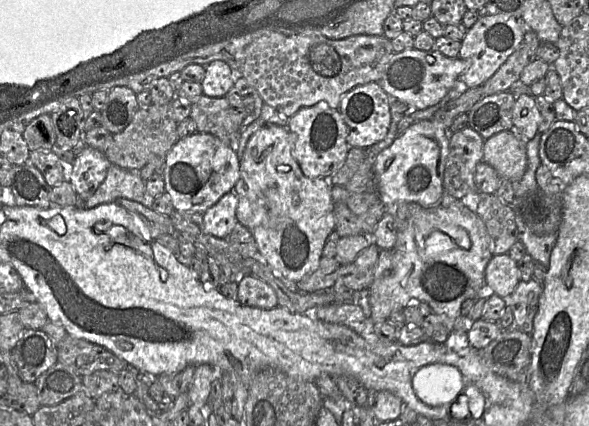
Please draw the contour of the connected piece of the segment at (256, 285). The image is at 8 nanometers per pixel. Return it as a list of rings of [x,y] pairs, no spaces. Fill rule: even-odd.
[[[246,275],[238,284],[238,301],[244,306],[265,310],[277,307],[277,295],[265,281]]]

